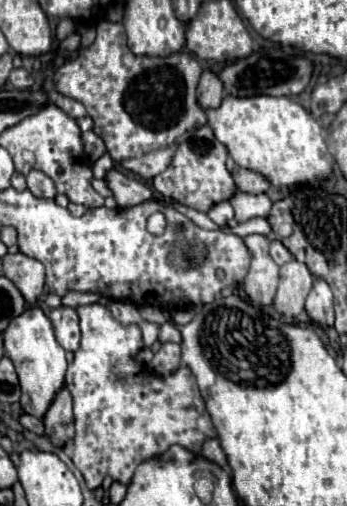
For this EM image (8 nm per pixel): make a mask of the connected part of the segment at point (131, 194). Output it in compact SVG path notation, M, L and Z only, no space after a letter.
M115 169L107 177L107 185L113 191L113 197L119 203L119 207L135 207L143 201L153 199L153 191L147 185L143 185L137 179L129 179L127 175Z

